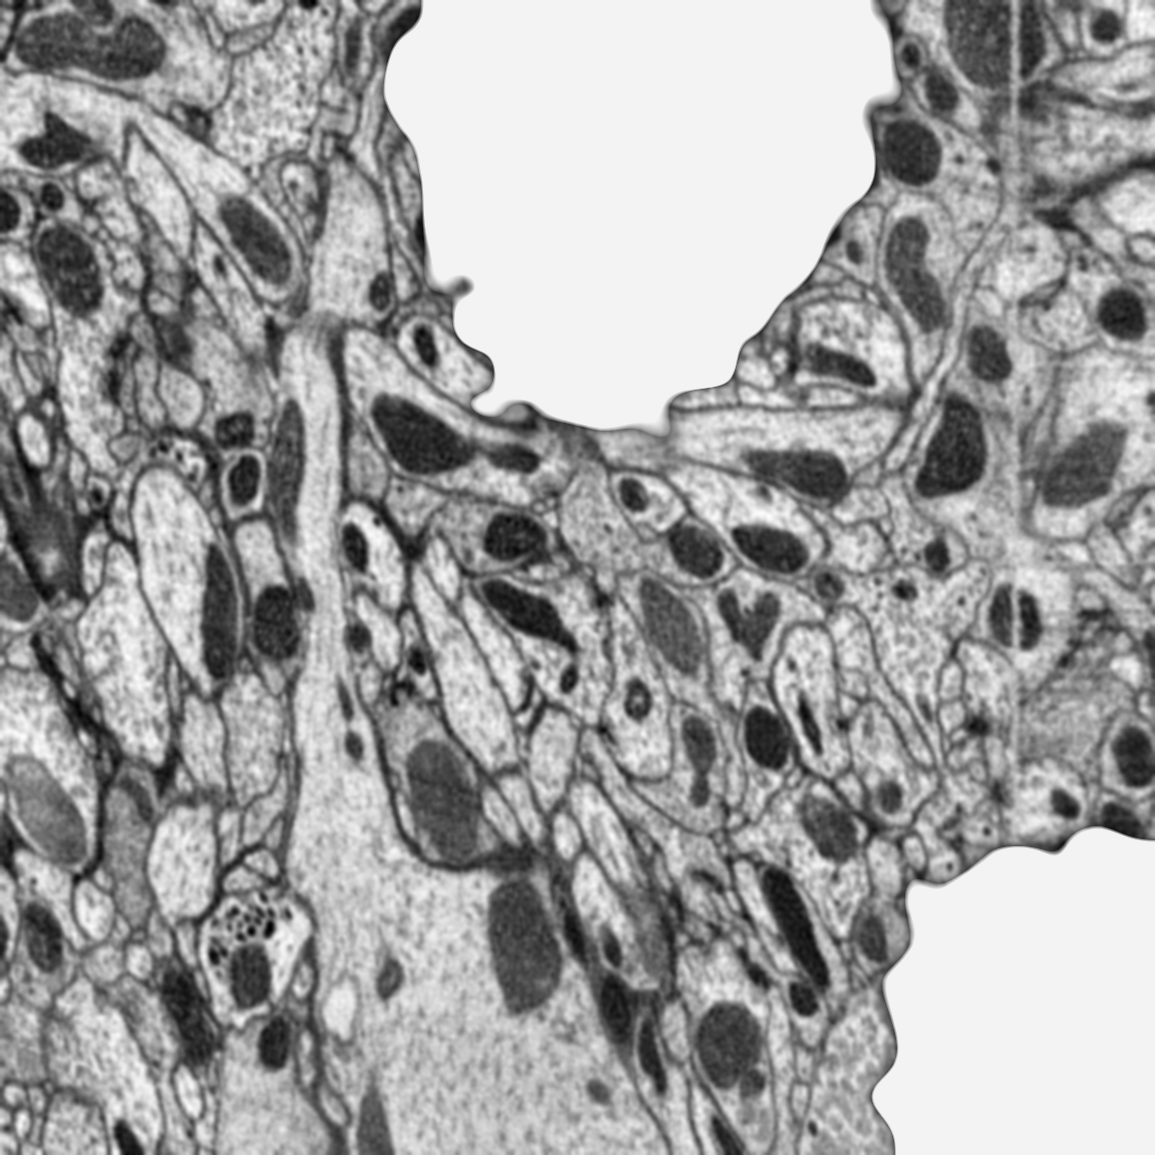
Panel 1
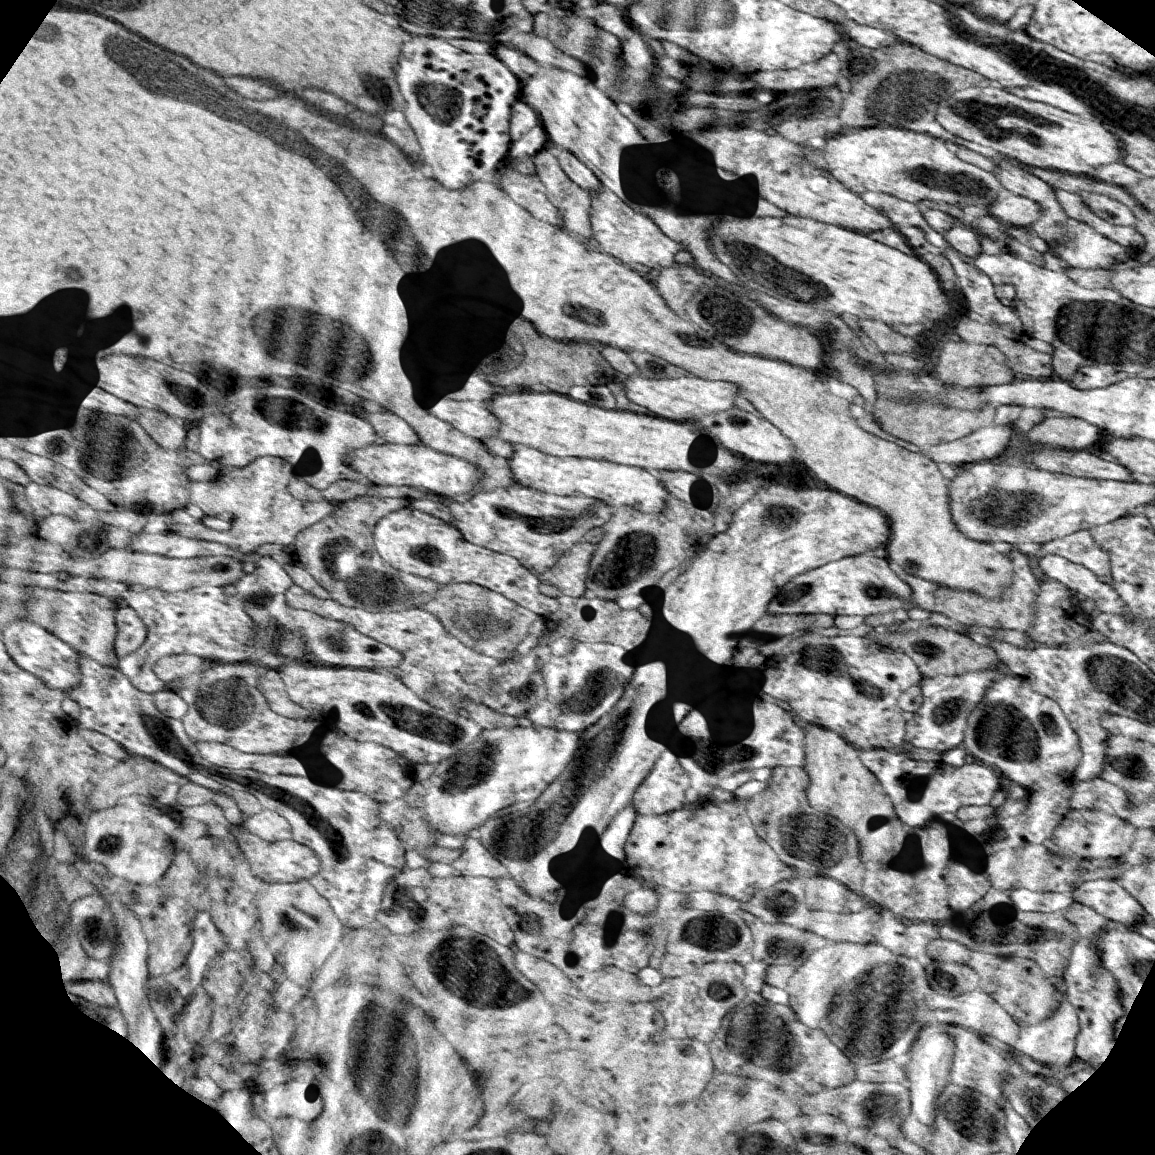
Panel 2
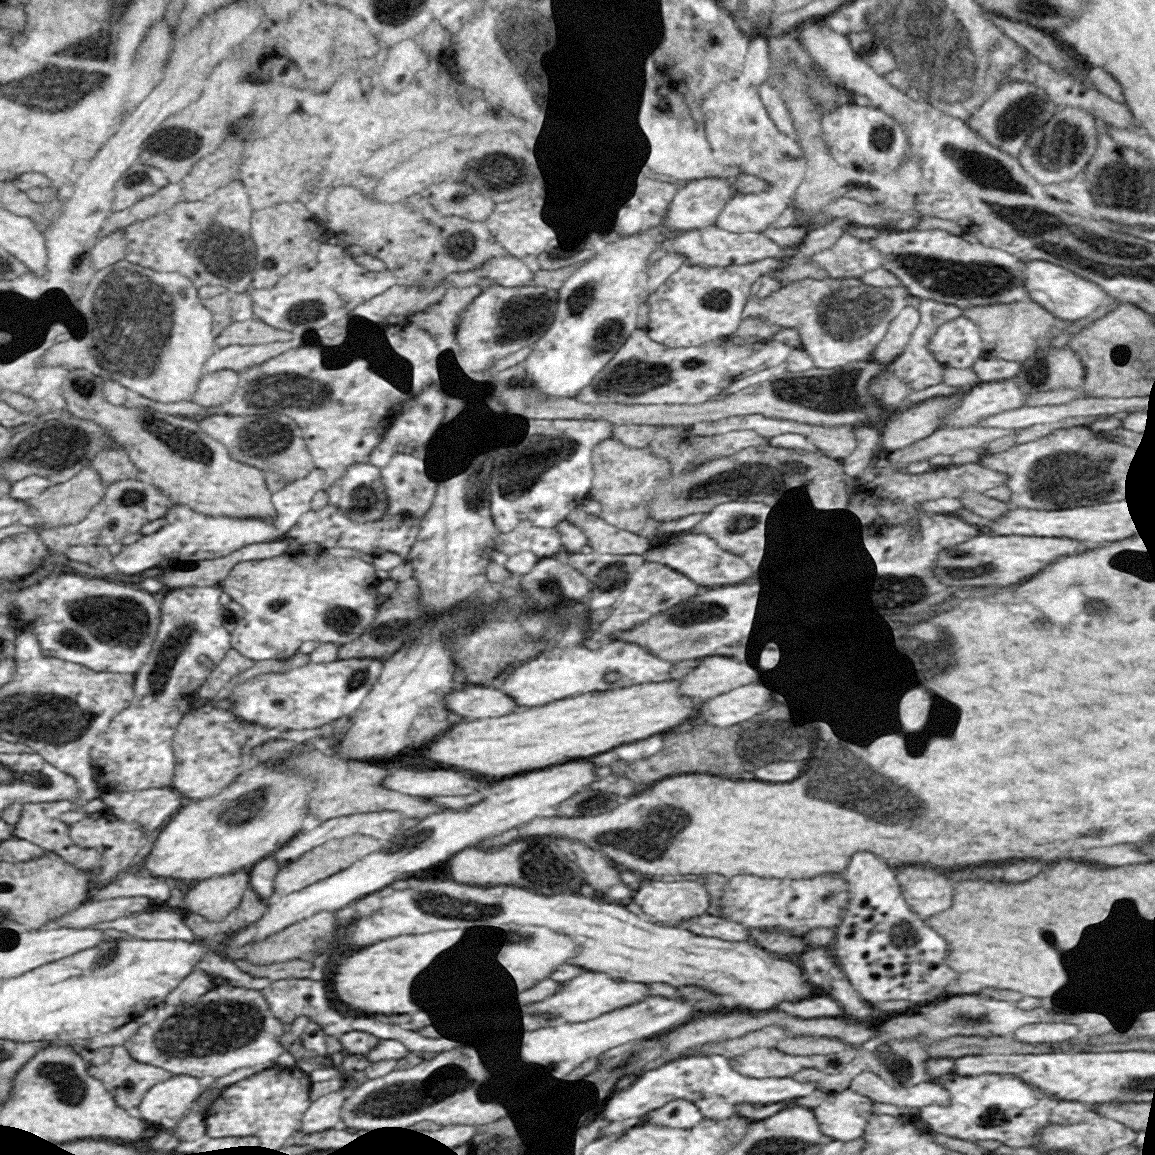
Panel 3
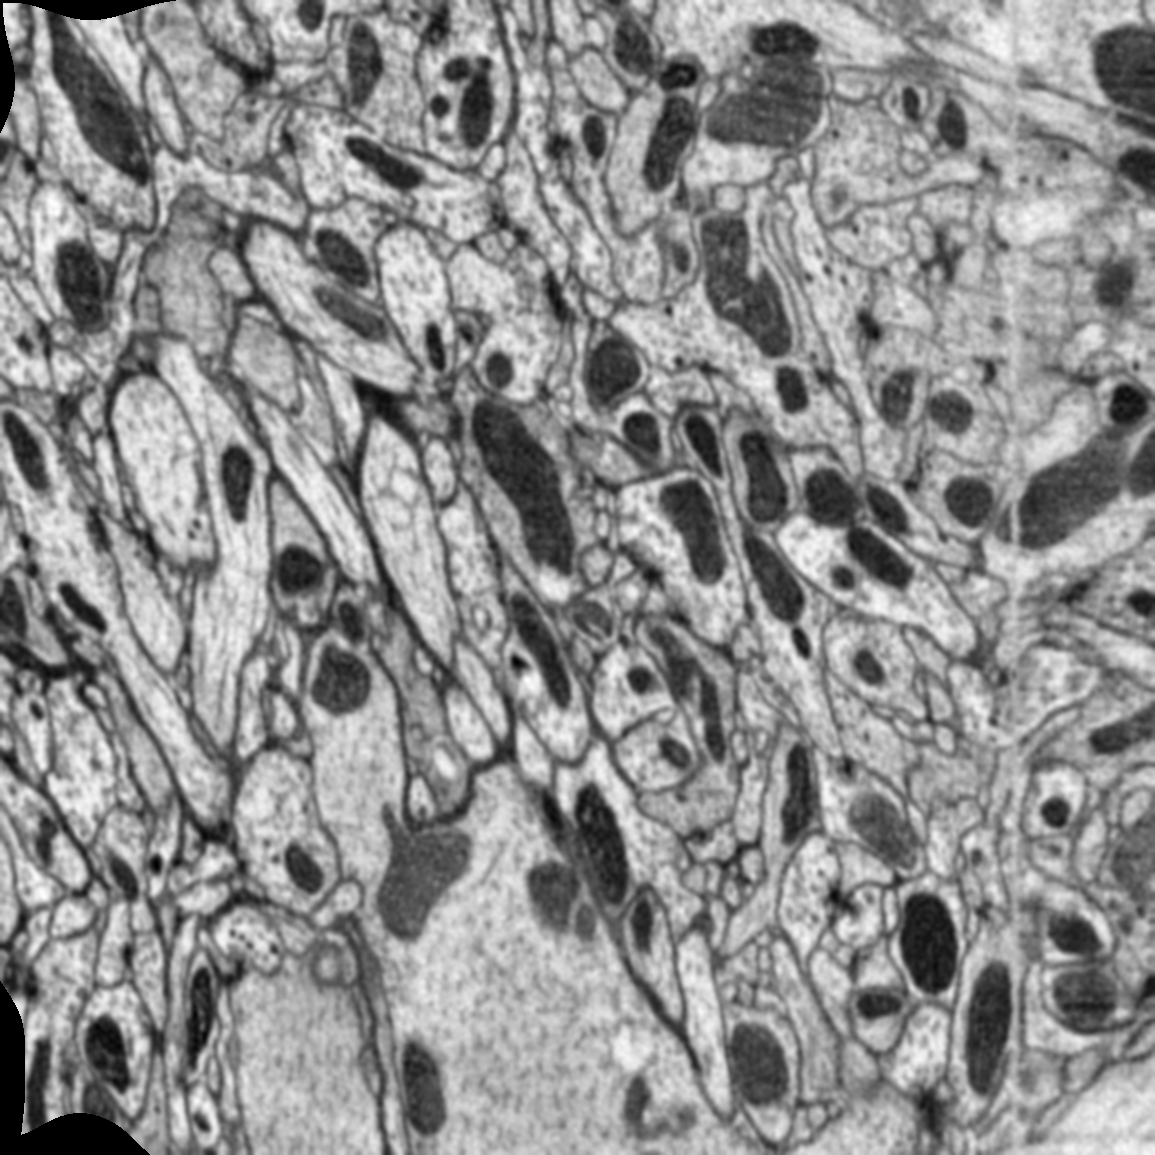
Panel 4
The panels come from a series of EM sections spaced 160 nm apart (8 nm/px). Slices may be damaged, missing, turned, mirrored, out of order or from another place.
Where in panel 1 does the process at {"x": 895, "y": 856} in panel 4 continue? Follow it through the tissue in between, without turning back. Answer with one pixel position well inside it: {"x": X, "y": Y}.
{"x": 897, "y": 787}

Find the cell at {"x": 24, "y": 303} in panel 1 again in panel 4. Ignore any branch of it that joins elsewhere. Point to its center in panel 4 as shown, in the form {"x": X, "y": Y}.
{"x": 0, "y": 232}

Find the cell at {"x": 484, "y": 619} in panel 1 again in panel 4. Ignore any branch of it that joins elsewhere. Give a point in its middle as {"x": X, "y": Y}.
{"x": 473, "y": 561}

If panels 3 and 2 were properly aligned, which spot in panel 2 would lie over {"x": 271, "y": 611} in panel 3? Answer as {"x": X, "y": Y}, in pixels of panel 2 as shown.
{"x": 868, "y": 682}

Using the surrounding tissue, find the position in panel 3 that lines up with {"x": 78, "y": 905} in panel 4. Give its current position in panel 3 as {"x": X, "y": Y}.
{"x": 830, "y": 1119}

